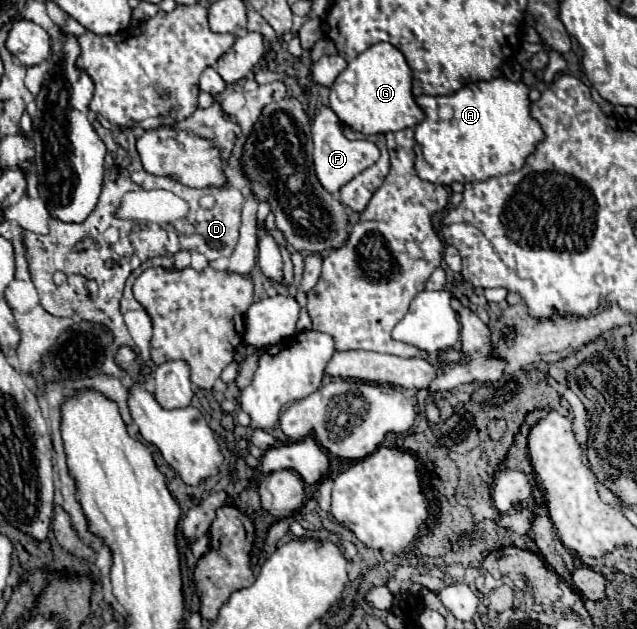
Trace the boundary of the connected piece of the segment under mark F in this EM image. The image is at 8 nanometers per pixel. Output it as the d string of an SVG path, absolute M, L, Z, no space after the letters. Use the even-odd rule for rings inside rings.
M324 107L316 113L312 121L312 135L314 135L314 169L322 183L322 187L330 193L336 193L342 185L346 185L350 179L354 179L360 171L374 165L380 157L380 151L370 141L350 141L342 133L342 123L334 115L330 107Z

